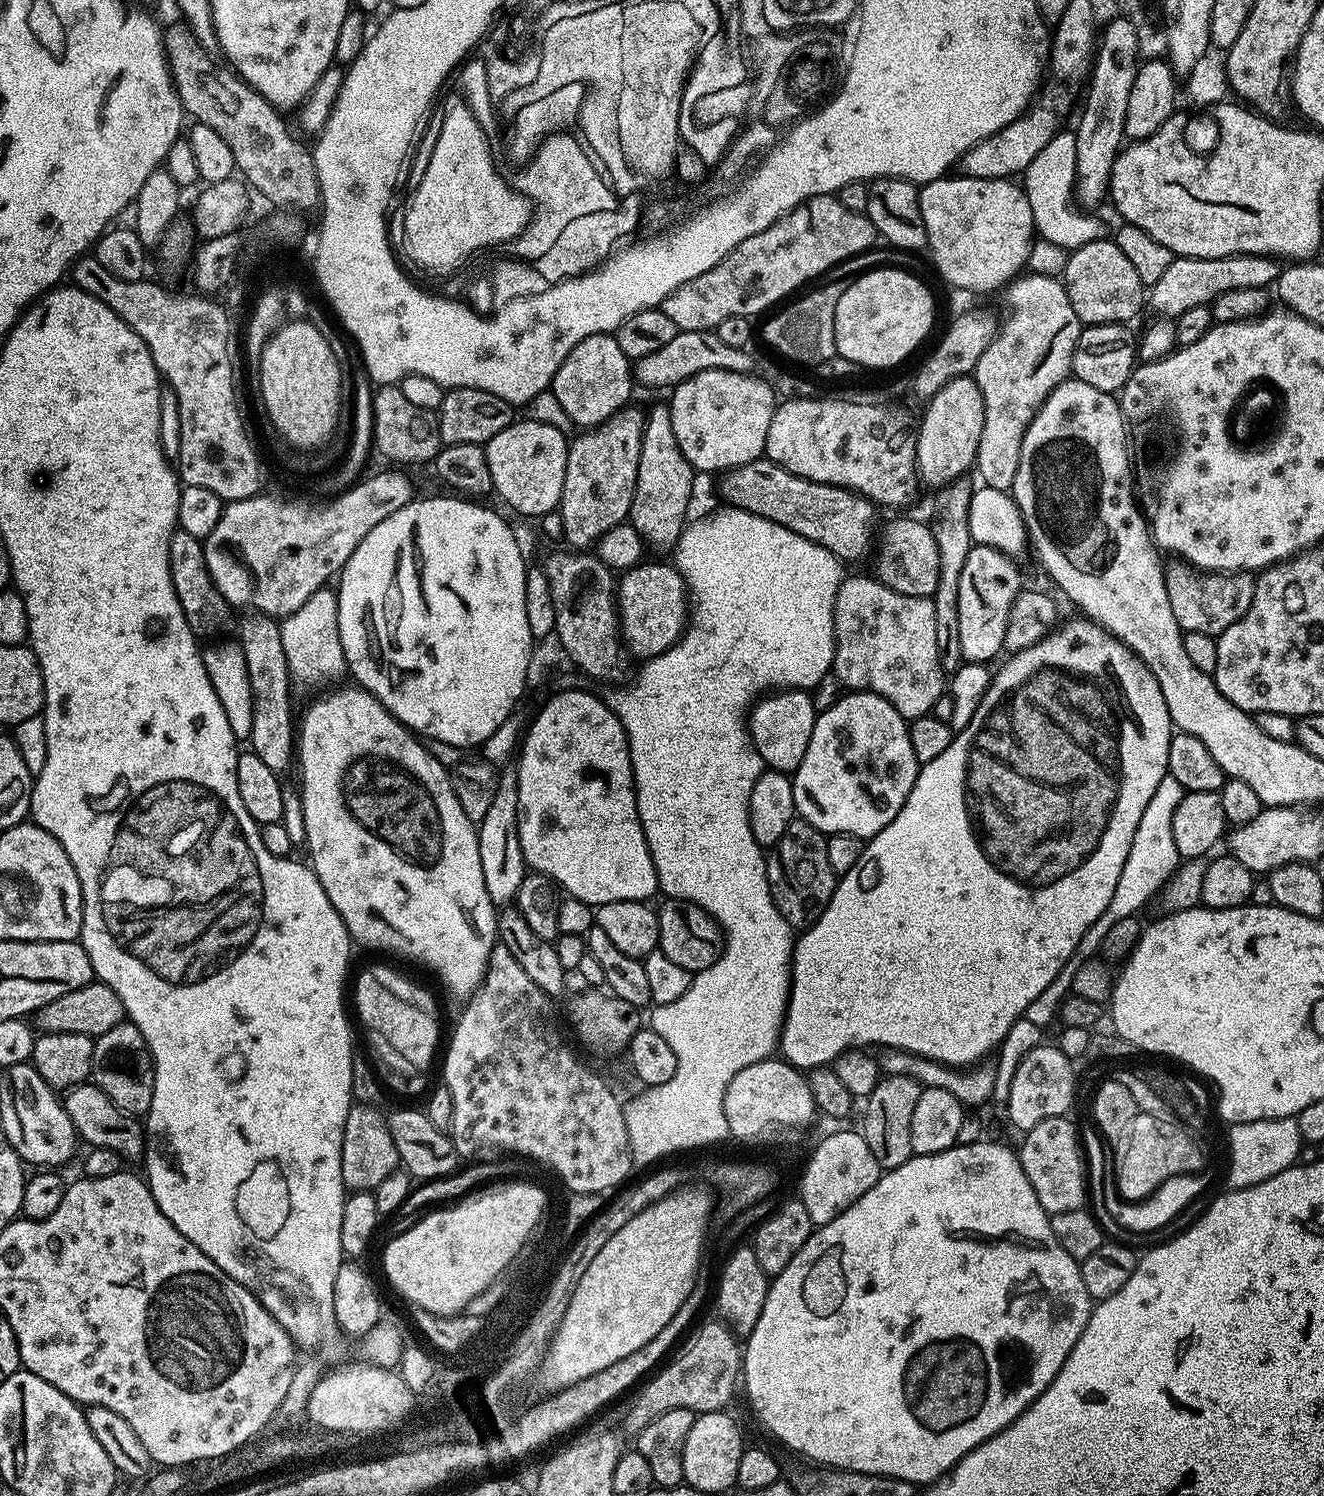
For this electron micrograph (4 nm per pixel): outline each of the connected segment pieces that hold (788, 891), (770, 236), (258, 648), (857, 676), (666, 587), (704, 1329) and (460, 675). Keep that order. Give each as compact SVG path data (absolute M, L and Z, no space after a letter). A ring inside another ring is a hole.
M797 818L786 826L786 834L782 834L780 841L775 844L776 857L768 860L768 885L772 897L782 918L786 918L793 929L803 929L821 919L838 885L836 871L830 866L830 857L826 854L827 841L825 833L807 820Z
M835 195L815 196L793 207L762 234L746 238L718 266L683 284L658 307L680 330L706 332L731 316L756 318L767 308L775 309L779 300L787 301L791 292L799 293L807 280L866 251L877 240L877 230L865 213L846 210Z
M252 612L240 624L238 643L247 664L247 676L252 694L252 728L249 741L253 751L272 767L286 768L294 752L294 720L290 706L291 673L282 648L279 623L264 613Z
M849 575L840 584L840 590L836 595L836 610L834 612L834 624L836 626L836 659L834 661L834 675L840 679L841 685L845 689L855 690L857 692L873 692L882 698L886 698L886 702L890 702L890 706L894 706L894 710L898 710L898 714L902 714L905 720L911 722L919 718L919 716L927 716L933 711L932 708L940 700L940 695L946 692L946 676L944 680L945 665L942 663L940 655L940 647L938 646L938 618L934 610L934 599L926 596L911 596L910 594L902 594L895 592L892 588L887 588L885 584L880 583L879 579L868 576L852 576Z
M641 562L635 568L627 569L621 576L624 577L621 580L619 577L615 594L623 641L627 649L629 646L636 656L644 656L643 658L657 656L659 652L664 652L675 644L686 631L686 621L690 616L686 585L671 563Z
M719 1319L716 1320L702 1325L692 1337L689 1335L687 1337L687 1340L689 1339L688 1345L680 1353L677 1351L655 1375L643 1381L643 1384L645 1384L642 1384L638 1394L646 1396L646 1414L651 1420L666 1414L666 1410L685 1408L699 1414L702 1412L718 1412L729 1407L727 1404L732 1400L732 1391L738 1388L738 1377L742 1372L742 1348L741 1345L736 1345L738 1337L728 1324L721 1322Z
M432 496L429 500L413 499L412 503L402 506L402 510L394 510L394 514L390 514L390 518L386 518L382 522L378 522L378 526L374 526L374 530L370 530L370 534L366 534L366 538L362 538L362 542L358 542L358 550L354 550L354 554L350 554L350 558L344 563L342 571L339 573L338 581L338 630L340 631L340 641L342 642L342 650L344 651L344 663L347 671L352 671L352 676L357 685L372 693L381 702L391 716L395 716L397 720L403 722L411 731L419 734L421 737L430 739L440 739L442 742L452 743L456 747L463 750L483 745L498 728L502 722L506 722L508 716L513 715L517 711L516 703L520 700L524 688L528 684L526 678L526 670L528 663L532 657L532 649L534 647L534 637L530 634L530 622L526 622L526 557L518 550L518 542L516 541L516 533L513 525L507 524L502 517L496 512L491 512L488 508L483 508L480 504L471 504L471 499L458 498L455 500L452 496Z

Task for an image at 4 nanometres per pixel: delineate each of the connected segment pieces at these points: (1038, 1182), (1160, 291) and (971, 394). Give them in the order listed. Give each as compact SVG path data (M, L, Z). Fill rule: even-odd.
M1068 1116L1046 1118L1023 1133L1018 1155L1020 1165L1038 1194L1038 1202L1047 1212L1065 1212L1085 1207L1088 1196L1088 1176L1084 1173L1084 1156L1080 1153L1080 1136Z
M1182 256L1173 259L1170 270L1158 278L1156 284L1150 288L1150 304L1157 308L1159 315L1164 318L1175 318L1181 316L1186 310L1194 310L1194 306L1208 306L1220 295L1230 290L1242 290L1246 287L1265 288L1275 285L1282 271L1279 263L1265 260L1262 256L1223 256L1222 258L1194 258L1193 256Z
M966 375L946 382L946 386L938 390L938 394L931 396L926 407L928 409L920 420L920 433L917 436L915 433L914 436L916 474L933 490L939 490L961 479L967 473L964 471L971 469L976 463L976 451L984 425L984 399L975 379Z

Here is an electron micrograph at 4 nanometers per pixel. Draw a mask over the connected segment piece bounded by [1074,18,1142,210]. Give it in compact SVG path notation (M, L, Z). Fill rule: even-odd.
M1119 18L1103 25L1090 68L1092 81L1088 84L1084 113L1080 116L1080 125L1074 128L1077 140L1075 193L1079 203L1088 210L1095 209L1095 204L1103 196L1105 199L1108 181L1112 179L1112 167L1126 140L1126 102L1130 102L1130 86L1134 86L1136 71L1142 63L1140 32L1131 22L1131 19Z

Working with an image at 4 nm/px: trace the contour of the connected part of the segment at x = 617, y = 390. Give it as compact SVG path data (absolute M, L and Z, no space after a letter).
M603 332L602 334L598 334L597 336L586 338L582 342L578 342L574 346L574 350L570 350L570 354L562 362L562 366L560 367L560 369L558 369L558 371L554 374L554 378L552 379L550 385L550 392L553 392L553 394L556 395L556 400L558 403L560 403L561 410L564 411L565 414L568 415L574 423L581 424L581 429L591 430L603 424L605 421L611 419L614 415L617 414L620 409L624 408L625 405L627 405L629 401L631 401L628 399L630 399L632 396L632 380L634 384L634 368L633 365L630 363L628 356L626 354L622 354L622 346L618 346L615 335Z

